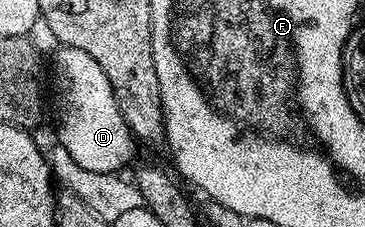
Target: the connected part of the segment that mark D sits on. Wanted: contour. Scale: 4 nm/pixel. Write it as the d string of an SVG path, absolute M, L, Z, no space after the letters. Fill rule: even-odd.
M58 48L52 54L51 60L53 60L51 85L52 88L53 85L57 88L57 137L61 140L58 141L60 148L65 149L67 155L71 155L71 159L75 159L75 163L79 163L79 167L87 171L120 174L121 168L133 157L135 138L119 111L117 100L111 91L111 83L107 83L107 75L103 75L99 63L95 63L91 55L78 49Z

